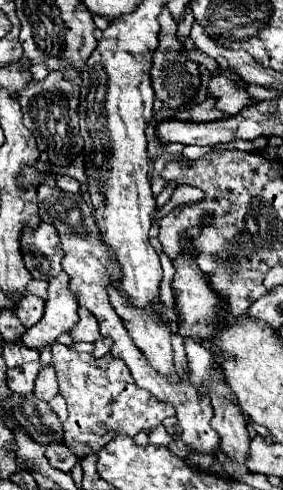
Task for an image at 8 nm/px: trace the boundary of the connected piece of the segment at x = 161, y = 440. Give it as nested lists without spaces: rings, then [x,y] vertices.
[[[163,424],[155,426],[155,428],[151,430],[151,434],[149,434],[149,442],[151,442],[151,444],[157,444],[157,446],[167,446],[171,440],[173,440],[173,438],[167,434],[167,430],[165,430]]]

